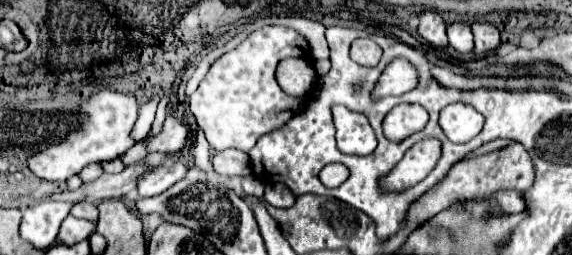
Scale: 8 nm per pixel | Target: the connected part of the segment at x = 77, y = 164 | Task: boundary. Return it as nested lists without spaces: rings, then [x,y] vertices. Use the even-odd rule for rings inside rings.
[[[102,89],[100,93],[92,95],[80,109],[82,115],[82,127],[70,133],[60,145],[50,145],[48,149],[34,153],[30,157],[30,169],[42,179],[48,181],[66,181],[72,175],[78,175],[86,165],[90,163],[102,163],[112,161],[120,155],[124,155],[134,141],[130,139],[130,131],[134,127],[134,121],[138,117],[138,103],[132,95],[114,93],[108,89]]]

